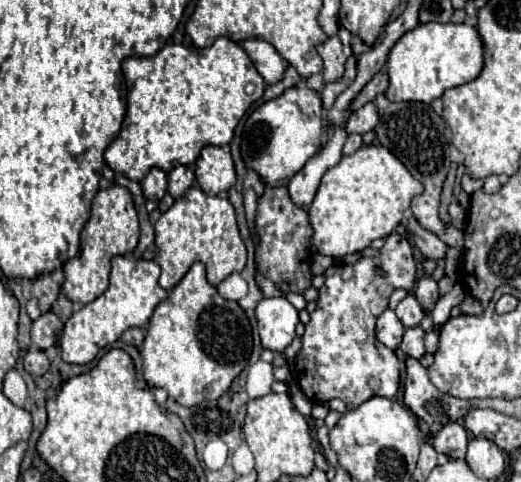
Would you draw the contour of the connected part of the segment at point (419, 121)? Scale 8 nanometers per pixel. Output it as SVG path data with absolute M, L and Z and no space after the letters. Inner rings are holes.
M377 95L375 105L379 111L379 123L375 127L377 141L385 149L389 149L407 167L407 171L415 179L419 179L425 187L423 195L419 195L411 201L413 215L427 231L435 233L449 247L455 247L463 253L464 231L455 229L453 225L447 225L439 219L439 195L441 195L443 181L445 181L449 167L451 167L449 143L445 137L443 119L433 111L431 105L425 105L425 103L393 103L385 95Z

